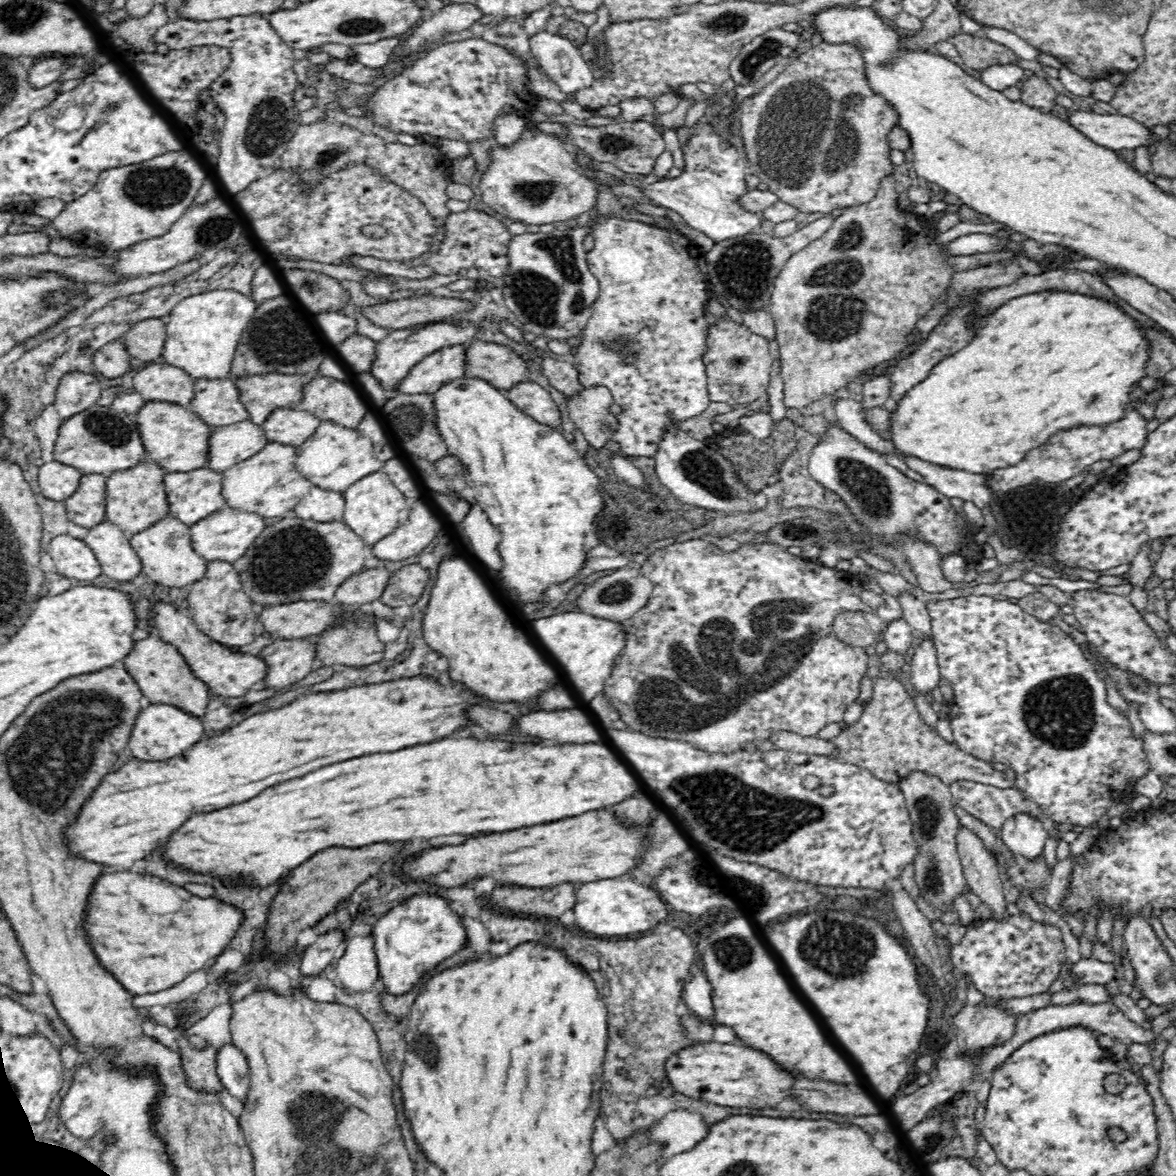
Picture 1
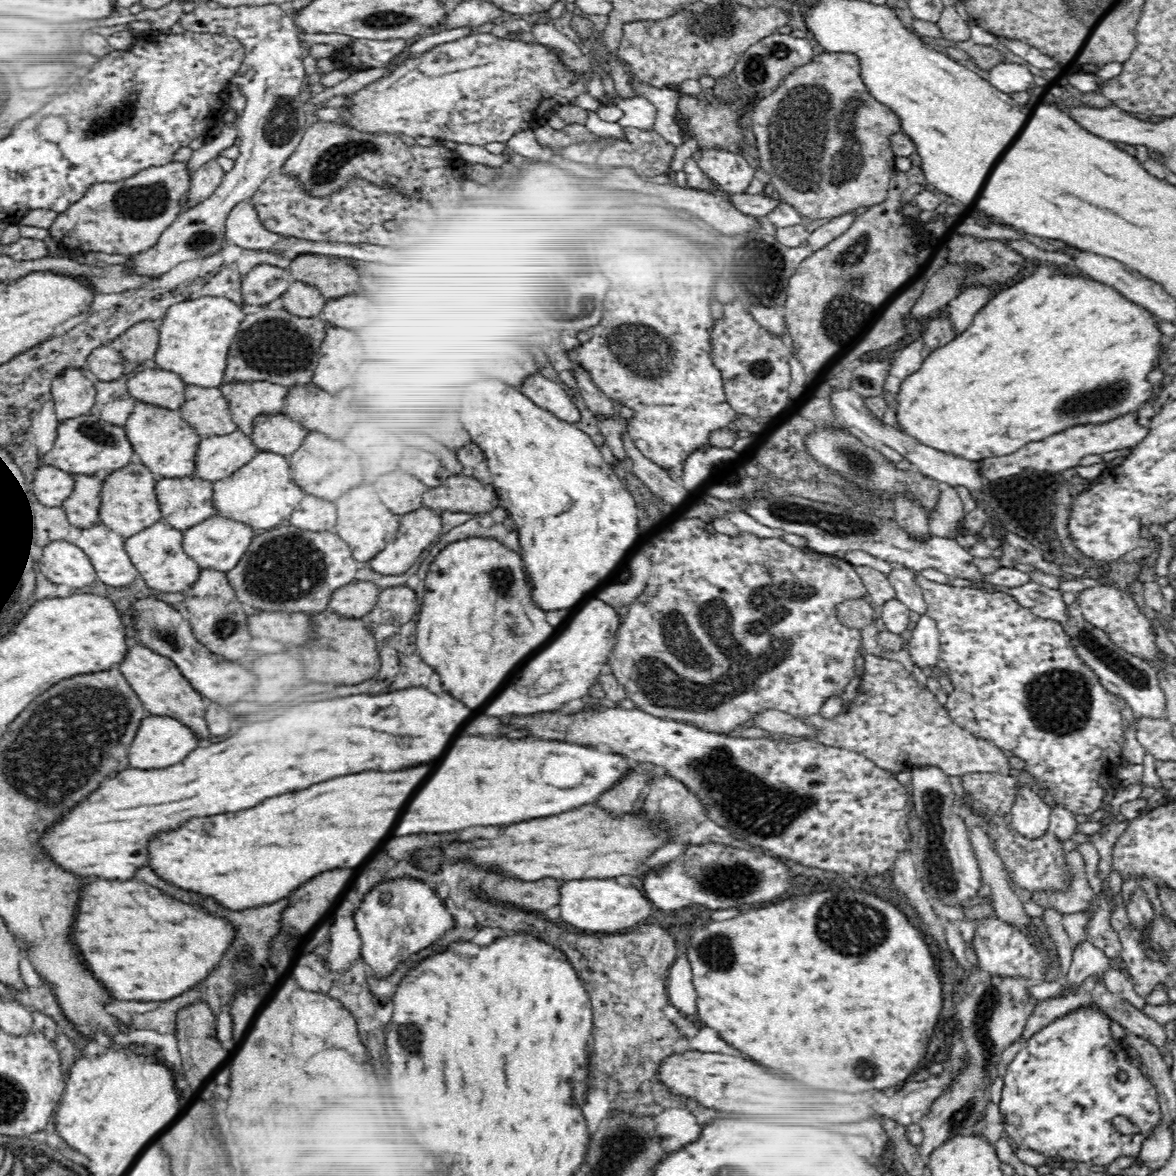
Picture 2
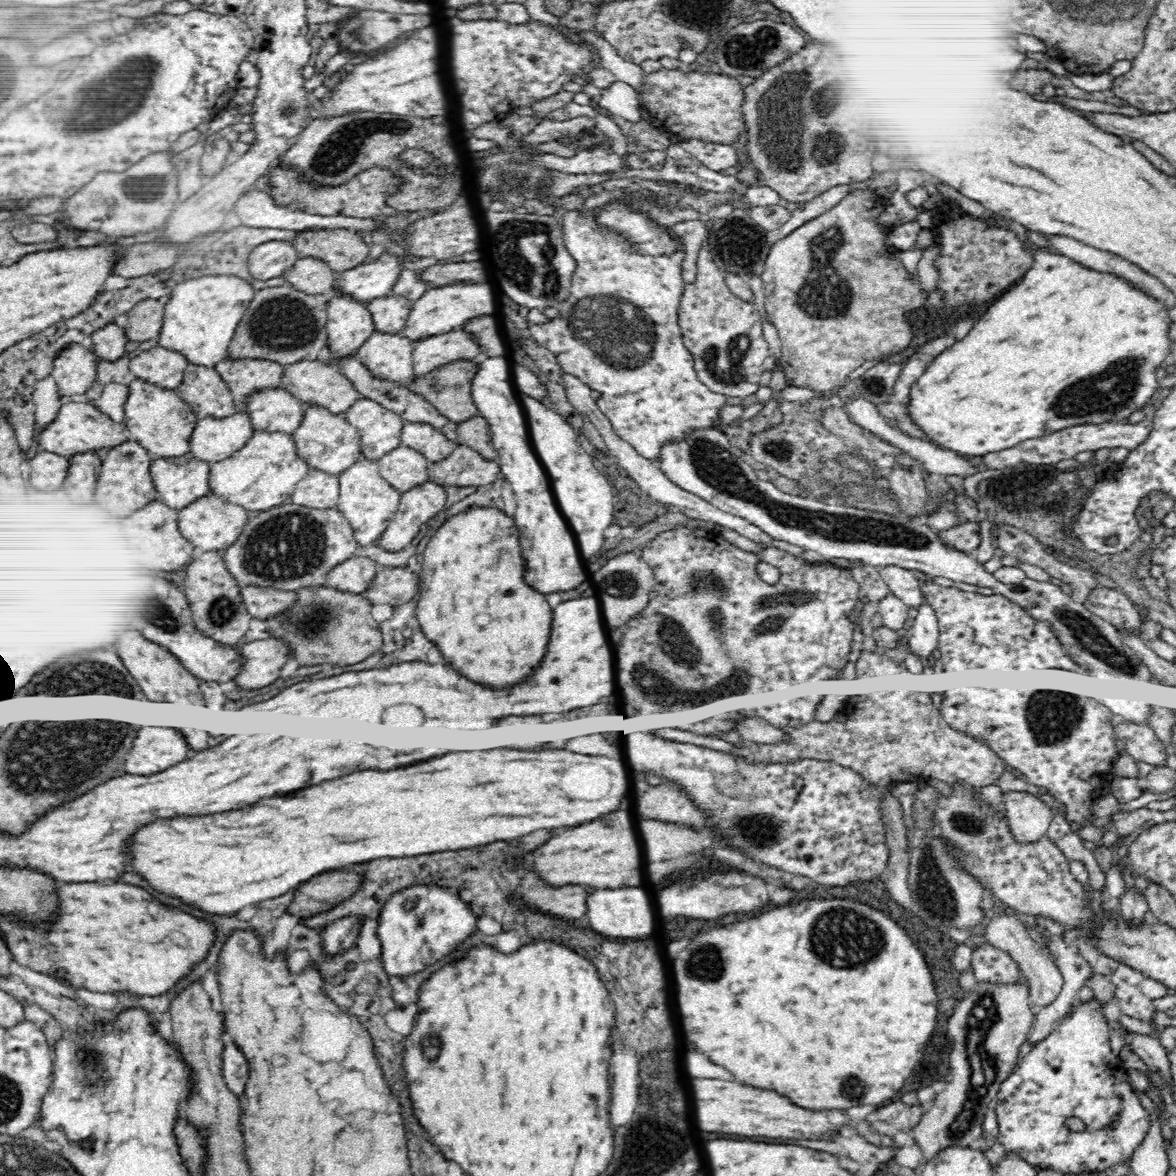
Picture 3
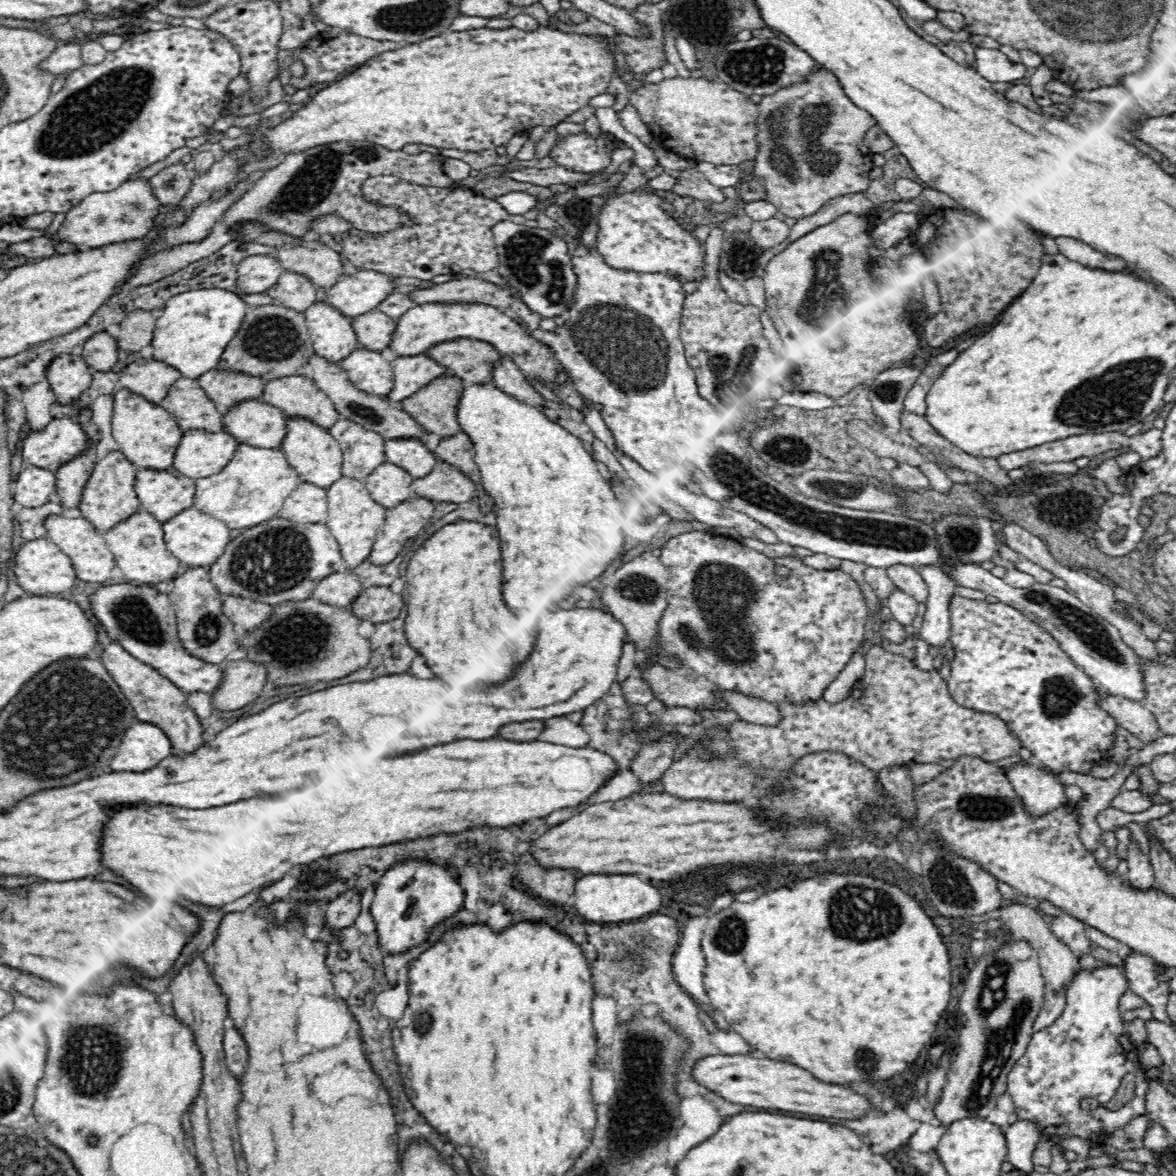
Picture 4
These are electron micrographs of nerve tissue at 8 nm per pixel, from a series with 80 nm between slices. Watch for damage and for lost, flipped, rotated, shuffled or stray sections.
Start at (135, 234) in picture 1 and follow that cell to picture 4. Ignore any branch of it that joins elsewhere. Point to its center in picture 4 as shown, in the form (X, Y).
(103, 219)

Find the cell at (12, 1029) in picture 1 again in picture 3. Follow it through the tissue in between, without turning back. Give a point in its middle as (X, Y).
(3, 1009)

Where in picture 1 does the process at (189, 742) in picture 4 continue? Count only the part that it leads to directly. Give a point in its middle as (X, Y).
(158, 668)

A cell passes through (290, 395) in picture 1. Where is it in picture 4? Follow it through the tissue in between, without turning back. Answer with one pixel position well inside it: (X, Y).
(226, 389)

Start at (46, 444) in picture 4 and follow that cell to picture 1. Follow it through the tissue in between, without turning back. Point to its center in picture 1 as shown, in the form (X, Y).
(97, 441)

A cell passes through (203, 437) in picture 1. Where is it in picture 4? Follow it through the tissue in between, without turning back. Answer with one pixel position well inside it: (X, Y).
(145, 433)

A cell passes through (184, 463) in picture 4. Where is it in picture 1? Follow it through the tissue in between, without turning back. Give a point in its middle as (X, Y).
(230, 446)

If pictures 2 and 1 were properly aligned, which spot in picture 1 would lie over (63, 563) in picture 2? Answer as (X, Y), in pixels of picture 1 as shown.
(63, 557)

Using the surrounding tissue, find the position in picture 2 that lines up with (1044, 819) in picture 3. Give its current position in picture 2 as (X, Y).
(1047, 804)

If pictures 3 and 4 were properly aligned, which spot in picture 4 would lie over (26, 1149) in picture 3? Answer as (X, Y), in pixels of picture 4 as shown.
(28, 1140)

